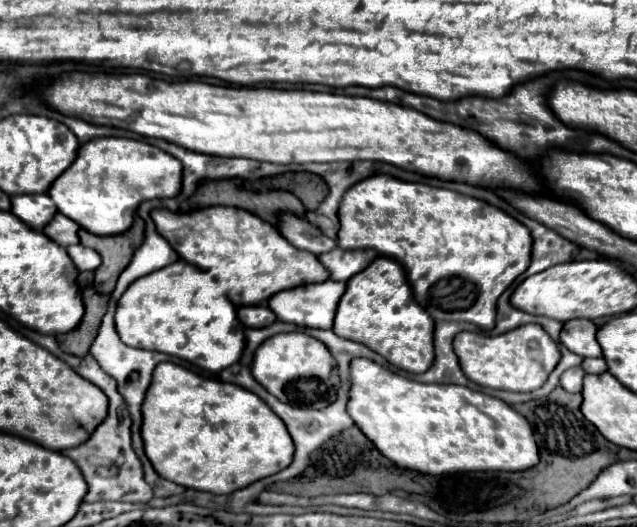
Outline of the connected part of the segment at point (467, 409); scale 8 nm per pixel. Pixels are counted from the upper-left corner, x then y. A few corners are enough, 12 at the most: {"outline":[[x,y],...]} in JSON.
{"outline":[[350,362],[346,410],[396,466],[528,470],[500,398]]}

